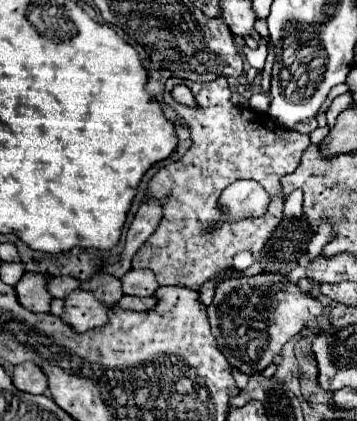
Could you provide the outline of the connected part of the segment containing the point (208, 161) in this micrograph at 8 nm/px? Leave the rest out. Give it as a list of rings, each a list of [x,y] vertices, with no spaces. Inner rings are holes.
[[[171,76],[165,82],[165,102],[175,108],[175,112],[185,120],[185,124],[191,130],[191,148],[185,152],[185,156],[177,162],[171,162],[157,170],[157,174],[149,180],[145,198],[155,198],[161,202],[163,218],[157,226],[157,230],[151,234],[151,238],[137,250],[133,256],[133,268],[149,268],[155,272],[159,286],[187,286],[191,290],[199,290],[207,280],[219,278],[221,272],[227,272],[231,268],[233,256],[237,252],[251,252],[259,254],[269,234],[275,230],[275,226],[281,220],[283,214],[283,202],[279,198],[273,198],[267,212],[259,218],[241,218],[241,220],[229,220],[225,212],[219,206],[219,196],[237,178],[249,178],[257,180],[267,192],[279,192],[279,178],[285,174],[295,172],[299,166],[299,160],[303,152],[311,146],[311,140],[307,134],[299,134],[295,130],[285,130],[269,118],[269,114],[257,114],[251,108],[245,106],[233,106],[231,104],[231,90],[225,78],[217,78],[213,82],[185,82],[183,78]],[[175,84],[187,84],[199,104],[199,110],[189,110],[187,106],[177,104],[171,98],[171,88]]]

